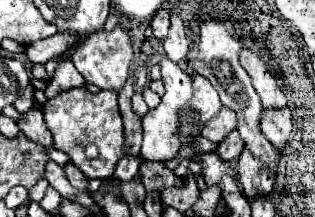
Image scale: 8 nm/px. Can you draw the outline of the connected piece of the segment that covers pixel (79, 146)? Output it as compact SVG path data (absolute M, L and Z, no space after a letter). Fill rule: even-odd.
M73 87L49 99L43 105L43 117L47 129L53 133L55 147L65 151L75 167L79 167L85 177L91 179L105 179L111 177L117 161L125 155L125 137L123 137L123 121L117 107L117 93L115 91L99 91L93 95L87 87ZM85 145L97 145L99 155L97 159L85 157Z

